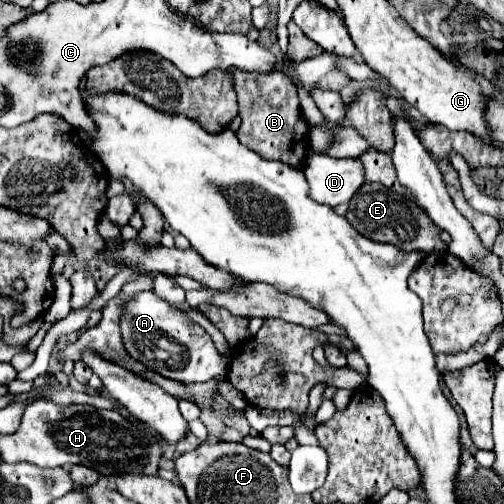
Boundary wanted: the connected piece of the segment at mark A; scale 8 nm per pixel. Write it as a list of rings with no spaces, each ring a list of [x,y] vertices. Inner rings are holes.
[[[139,291],[135,297],[127,299],[123,303],[119,327],[121,327],[125,351],[135,361],[143,363],[147,369],[153,369],[163,377],[175,381],[209,381],[217,375],[227,373],[229,355],[217,353],[207,331],[197,323],[193,323],[185,315],[185,311],[171,307],[155,291]],[[165,341],[171,341],[167,345],[167,351],[163,349]]]

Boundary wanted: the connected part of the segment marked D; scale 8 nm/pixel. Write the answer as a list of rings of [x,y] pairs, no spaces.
[[[311,155],[305,163],[309,197],[337,207],[347,203],[363,185],[363,165],[355,159],[335,159],[329,155]]]

